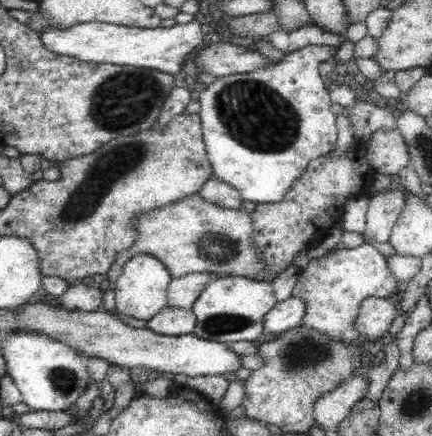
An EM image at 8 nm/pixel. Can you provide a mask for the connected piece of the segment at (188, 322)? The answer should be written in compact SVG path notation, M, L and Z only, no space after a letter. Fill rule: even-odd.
M165 307L147 321L146 329L159 335L180 336L194 333L196 318L192 310Z

